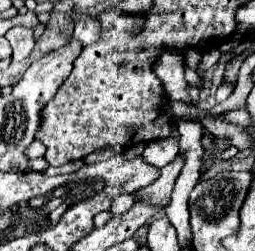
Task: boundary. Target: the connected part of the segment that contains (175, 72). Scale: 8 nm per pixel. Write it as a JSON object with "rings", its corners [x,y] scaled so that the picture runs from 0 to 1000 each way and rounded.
{"rings":[[[639,195],[631,227],[600,251],[600,283],[631,315],[663,394],[749,402],[733,371],[733,323],[718,307],[718,219],[702,203]]]}

